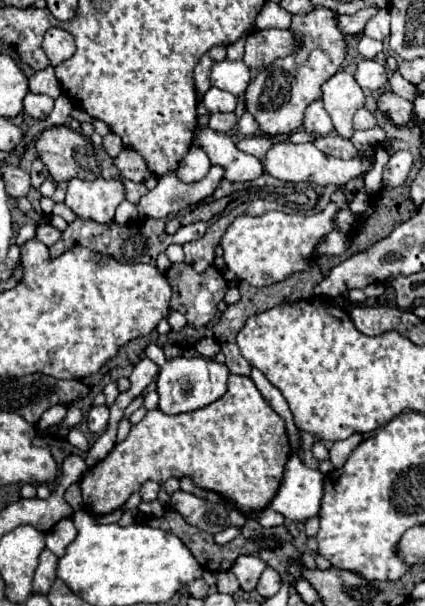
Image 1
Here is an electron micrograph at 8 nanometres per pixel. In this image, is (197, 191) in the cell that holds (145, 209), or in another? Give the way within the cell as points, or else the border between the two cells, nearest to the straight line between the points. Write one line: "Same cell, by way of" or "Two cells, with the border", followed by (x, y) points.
Same cell, by way of (171, 194)

